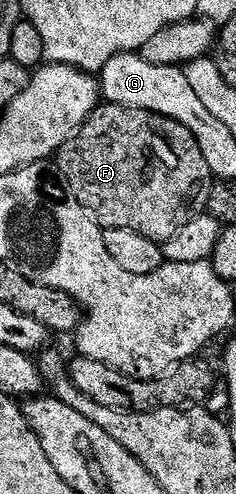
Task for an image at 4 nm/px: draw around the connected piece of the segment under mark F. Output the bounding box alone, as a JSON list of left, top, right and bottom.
[56,103,216,243]

